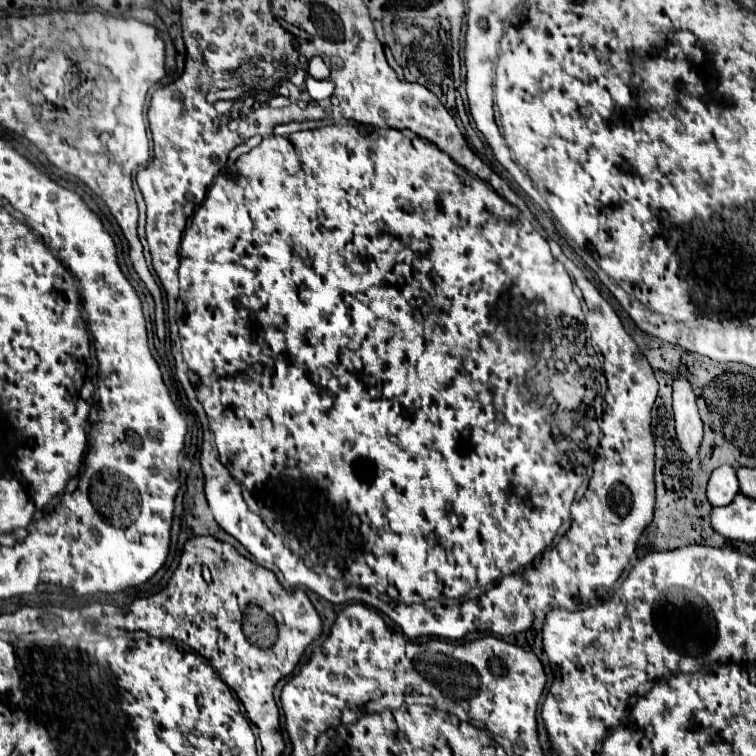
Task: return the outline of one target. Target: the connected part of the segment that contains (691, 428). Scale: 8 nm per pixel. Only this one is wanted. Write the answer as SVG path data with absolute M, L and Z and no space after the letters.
M675 379L673 383L673 413L675 413L675 433L679 449L691 461L699 455L703 439L703 421L695 405L695 395L691 391L691 385L685 379Z

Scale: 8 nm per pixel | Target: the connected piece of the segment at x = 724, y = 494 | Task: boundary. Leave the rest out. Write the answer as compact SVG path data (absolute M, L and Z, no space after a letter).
M729 465L717 467L717 471L711 473L711 479L707 483L707 501L713 507L729 505L737 493L739 493L739 483L735 469Z

